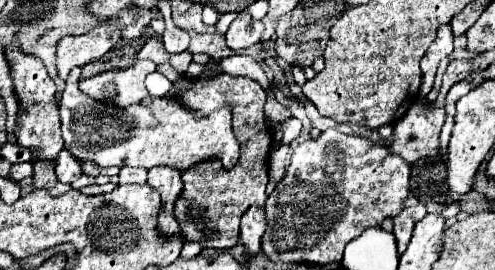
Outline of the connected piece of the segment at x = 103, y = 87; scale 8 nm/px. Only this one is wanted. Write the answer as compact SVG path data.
M138 60L134 66L124 70L110 70L86 78L80 82L80 90L104 104L116 108L128 108L138 104L146 96L144 78L156 71L156 64L151 60Z

